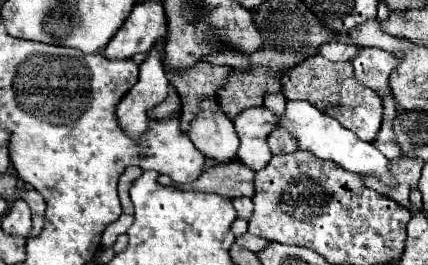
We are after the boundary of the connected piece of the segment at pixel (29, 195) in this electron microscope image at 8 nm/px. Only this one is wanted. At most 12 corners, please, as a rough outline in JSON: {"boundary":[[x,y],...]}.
{"boundary":[[36,189],[22,191],[22,199],[32,211],[32,235],[44,225],[42,195]]}

